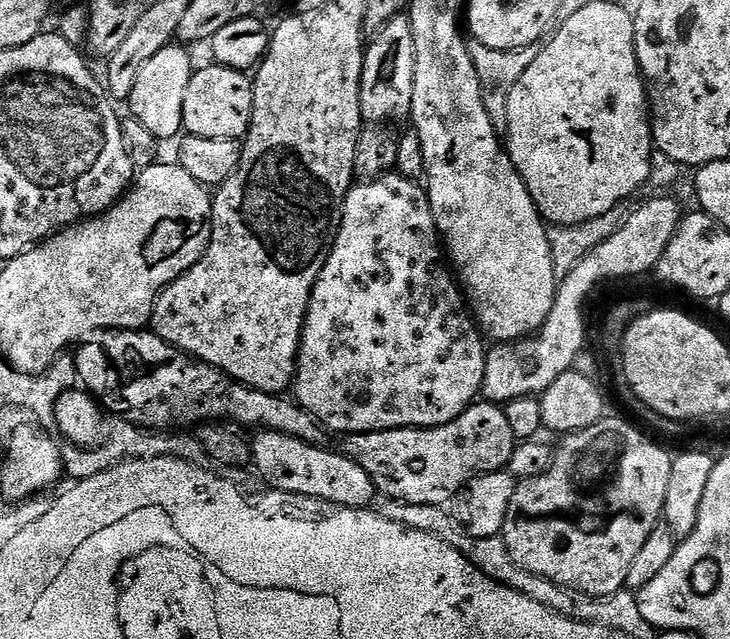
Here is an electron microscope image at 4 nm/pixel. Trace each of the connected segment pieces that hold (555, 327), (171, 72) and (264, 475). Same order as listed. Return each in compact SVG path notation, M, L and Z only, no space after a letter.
M657 194L645 199L645 204L641 203L633 210L628 221L618 230L618 234L606 238L602 246L594 246L594 250L590 250L590 254L586 254L586 258L582 258L582 262L578 262L578 266L574 266L574 270L570 270L570 274L566 274L566 278L559 281L554 306L539 332L526 336L523 340L500 342L487 349L482 389L485 401L503 406L523 396L536 396L550 387L559 376L573 371L575 364L572 363L579 358L580 351L584 348L584 303L587 302L588 295L595 290L596 284L604 284L607 280L620 280L623 276L640 276L643 272L651 273L655 269L656 263L662 258L662 250L670 246L670 238L674 238L676 227L682 219L679 202L671 200L670 197L668 194Z
M169 46L158 50L154 58L150 58L142 66L142 71L138 74L138 79L134 82L134 90L130 107L131 115L150 134L154 134L156 139L167 142L171 136L179 137L184 127L184 115L182 114L182 102L186 102L186 86L190 86L190 78L194 71L194 63L188 57L188 52L184 48Z
M260 430L251 437L252 464L269 489L309 496L347 508L372 508L378 495L374 482L358 462L339 451L327 452L324 446L307 444L290 434Z

